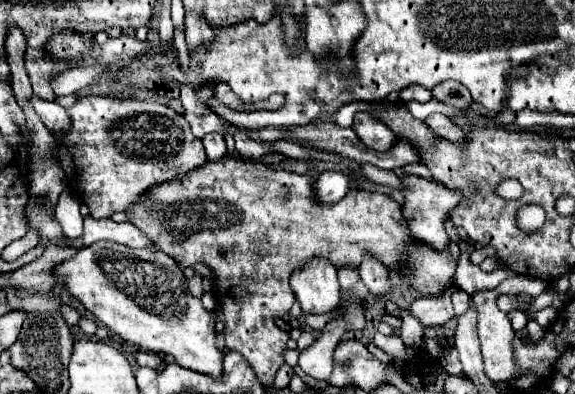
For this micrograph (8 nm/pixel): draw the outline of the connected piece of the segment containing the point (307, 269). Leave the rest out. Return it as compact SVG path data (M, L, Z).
M309 258L301 268L297 268L289 284L307 314L325 314L337 308L341 302L337 268L325 258Z

